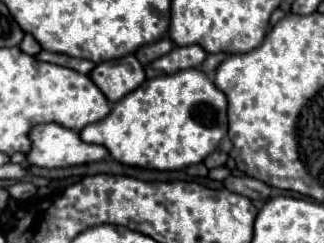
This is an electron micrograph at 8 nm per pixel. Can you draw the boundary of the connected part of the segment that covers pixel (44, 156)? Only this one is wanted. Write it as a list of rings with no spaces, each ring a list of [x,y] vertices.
[[[58,123],[36,125],[30,133],[32,151],[26,155],[30,165],[38,167],[70,167],[92,161],[102,161],[110,153],[102,145],[84,143],[78,131],[66,129]]]

